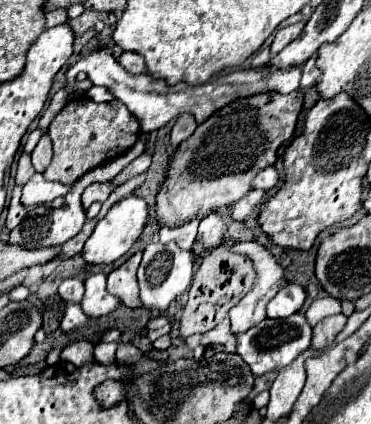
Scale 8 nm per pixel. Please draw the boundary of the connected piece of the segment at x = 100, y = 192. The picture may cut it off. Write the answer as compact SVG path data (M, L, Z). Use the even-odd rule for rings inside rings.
M94 183L94 185L86 187L86 191L82 193L82 207L88 209L94 201L104 203L114 189L116 189L116 185L112 185L112 183Z

